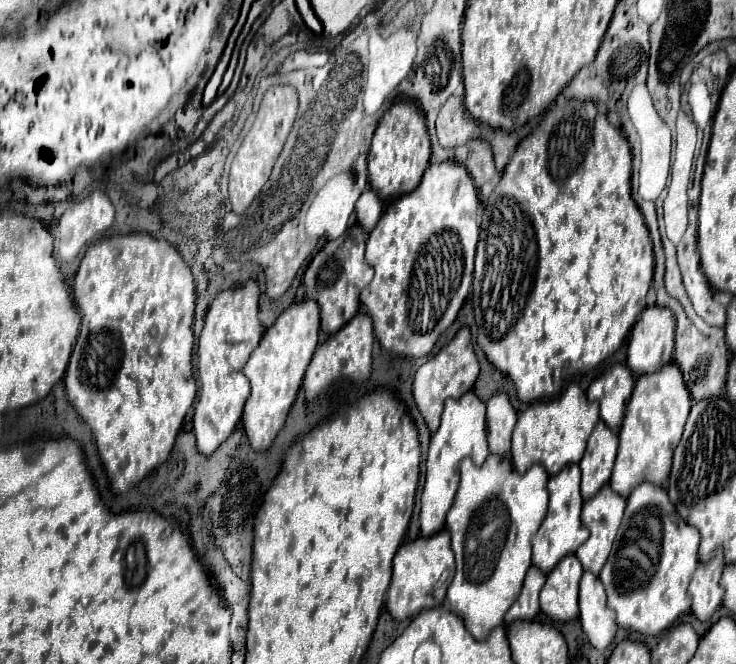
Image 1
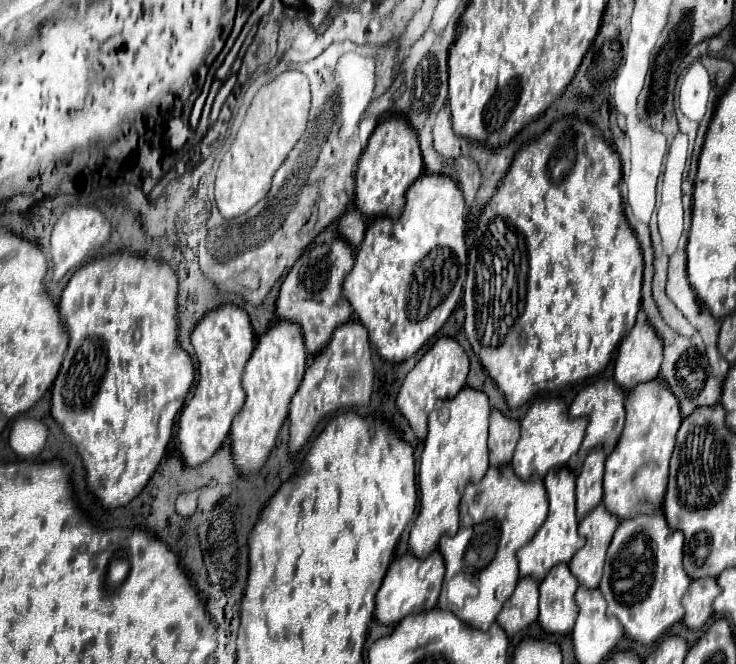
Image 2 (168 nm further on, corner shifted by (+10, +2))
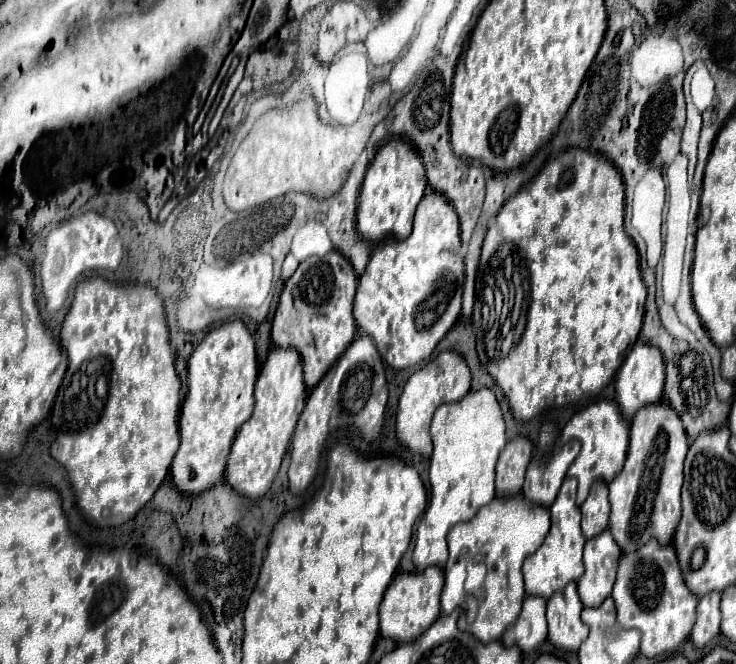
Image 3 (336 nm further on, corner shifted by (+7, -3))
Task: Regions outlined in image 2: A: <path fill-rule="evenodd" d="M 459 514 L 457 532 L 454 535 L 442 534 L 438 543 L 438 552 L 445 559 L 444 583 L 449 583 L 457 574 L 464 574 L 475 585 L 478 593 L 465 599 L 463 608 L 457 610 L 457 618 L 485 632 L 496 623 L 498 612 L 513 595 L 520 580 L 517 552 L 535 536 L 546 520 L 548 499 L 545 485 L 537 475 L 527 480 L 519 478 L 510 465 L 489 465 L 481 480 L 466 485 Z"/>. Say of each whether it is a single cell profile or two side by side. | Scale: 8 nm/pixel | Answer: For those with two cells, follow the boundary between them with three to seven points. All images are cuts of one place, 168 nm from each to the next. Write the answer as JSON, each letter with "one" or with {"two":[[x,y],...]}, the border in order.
{"A":"one"}

